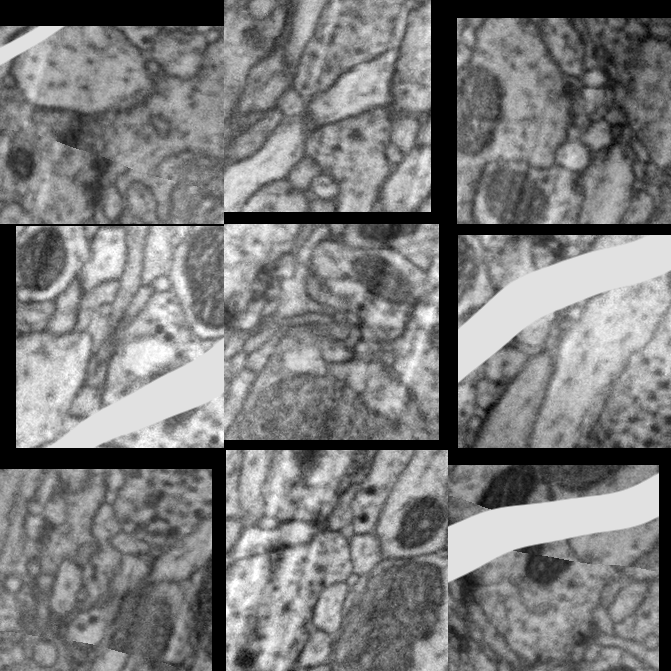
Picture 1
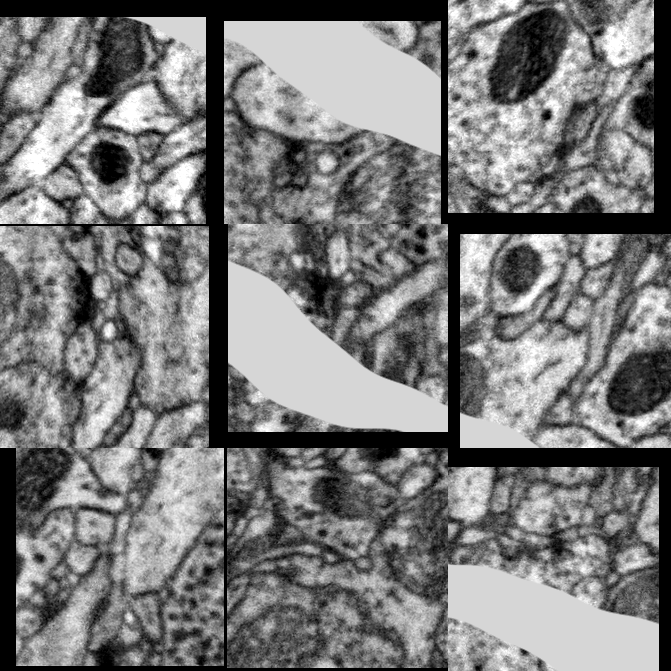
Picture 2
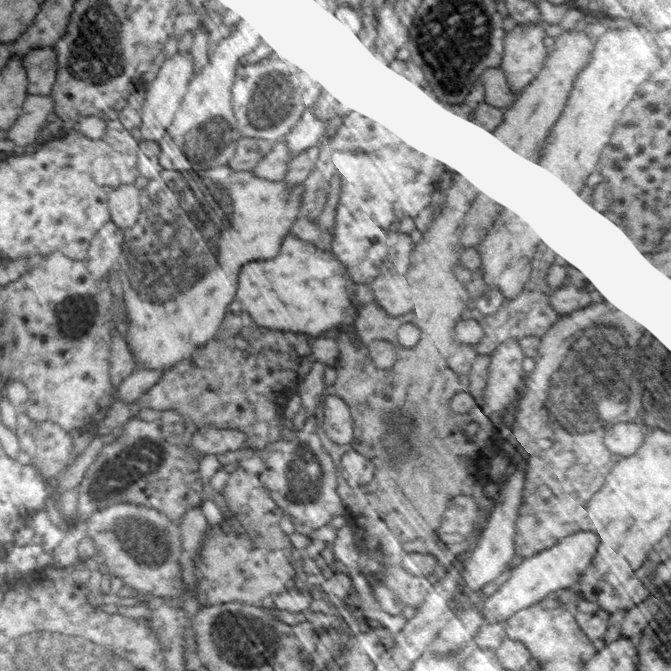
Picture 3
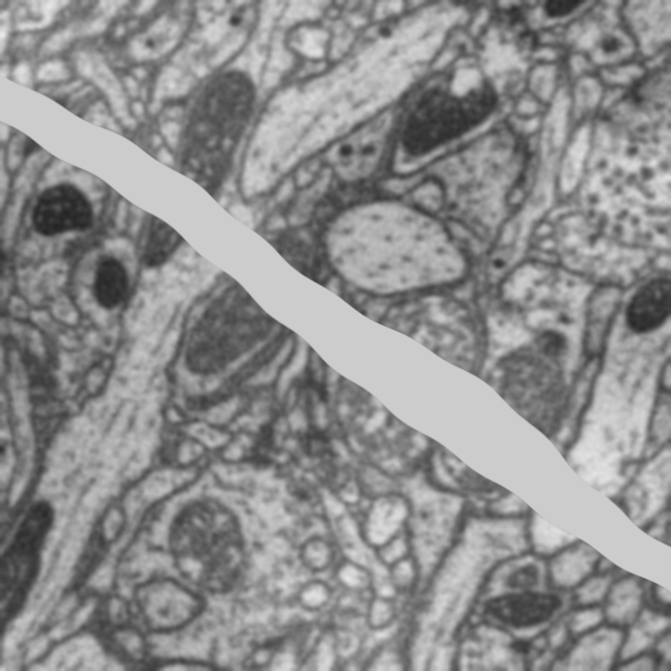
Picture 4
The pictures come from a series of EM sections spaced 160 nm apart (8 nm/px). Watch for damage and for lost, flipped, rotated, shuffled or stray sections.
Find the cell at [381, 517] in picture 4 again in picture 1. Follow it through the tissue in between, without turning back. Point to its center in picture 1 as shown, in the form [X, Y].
[608, 185]

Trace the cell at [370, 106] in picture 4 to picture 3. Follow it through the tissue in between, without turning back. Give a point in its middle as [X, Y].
[221, 218]

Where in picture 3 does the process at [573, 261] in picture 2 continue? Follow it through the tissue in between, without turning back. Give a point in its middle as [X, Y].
[274, 167]

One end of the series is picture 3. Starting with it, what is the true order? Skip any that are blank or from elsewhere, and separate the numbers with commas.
3, 1, 2, 4

